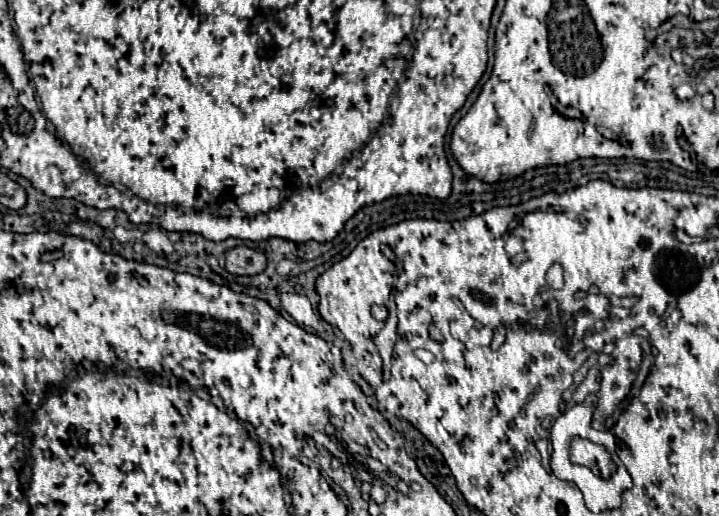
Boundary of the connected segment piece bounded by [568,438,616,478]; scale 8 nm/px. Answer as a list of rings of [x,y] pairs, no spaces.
[[[574,438],[568,450],[570,450],[570,460],[574,464],[588,466],[592,472],[598,472],[604,478],[608,478],[616,470],[616,464],[612,462],[608,450],[604,450],[604,446],[600,444],[588,442],[584,438]]]

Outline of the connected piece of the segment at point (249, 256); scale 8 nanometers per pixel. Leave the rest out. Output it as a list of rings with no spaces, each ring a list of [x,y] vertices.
[[[238,246],[226,252],[226,270],[238,276],[252,276],[260,274],[266,268],[268,260],[266,254],[248,246]]]

